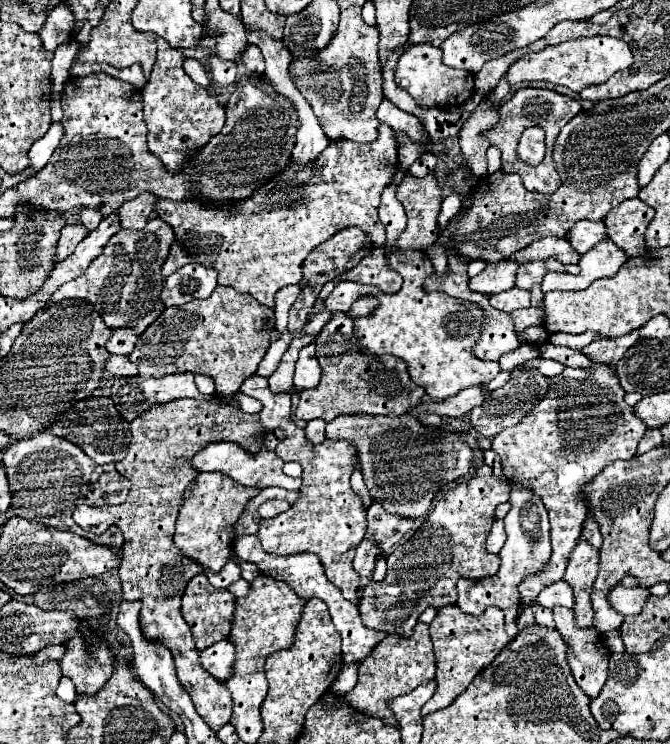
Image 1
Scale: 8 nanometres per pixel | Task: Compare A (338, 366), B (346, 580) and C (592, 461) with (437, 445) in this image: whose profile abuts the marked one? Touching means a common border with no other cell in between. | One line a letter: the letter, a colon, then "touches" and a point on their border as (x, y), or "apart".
A: touches (367, 413)
B: touches (350, 442)
C: apart

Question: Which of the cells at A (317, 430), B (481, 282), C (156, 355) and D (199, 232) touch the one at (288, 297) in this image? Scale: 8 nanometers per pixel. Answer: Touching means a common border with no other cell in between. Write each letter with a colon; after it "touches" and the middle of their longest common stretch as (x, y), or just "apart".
A: apart
B: apart
C: touches (274, 318)
D: touches (278, 290)

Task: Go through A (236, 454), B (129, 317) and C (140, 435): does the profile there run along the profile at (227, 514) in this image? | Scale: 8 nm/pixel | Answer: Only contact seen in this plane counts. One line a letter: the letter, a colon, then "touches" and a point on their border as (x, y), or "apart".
A: touches (232, 478)
B: apart
C: touches (175, 526)

